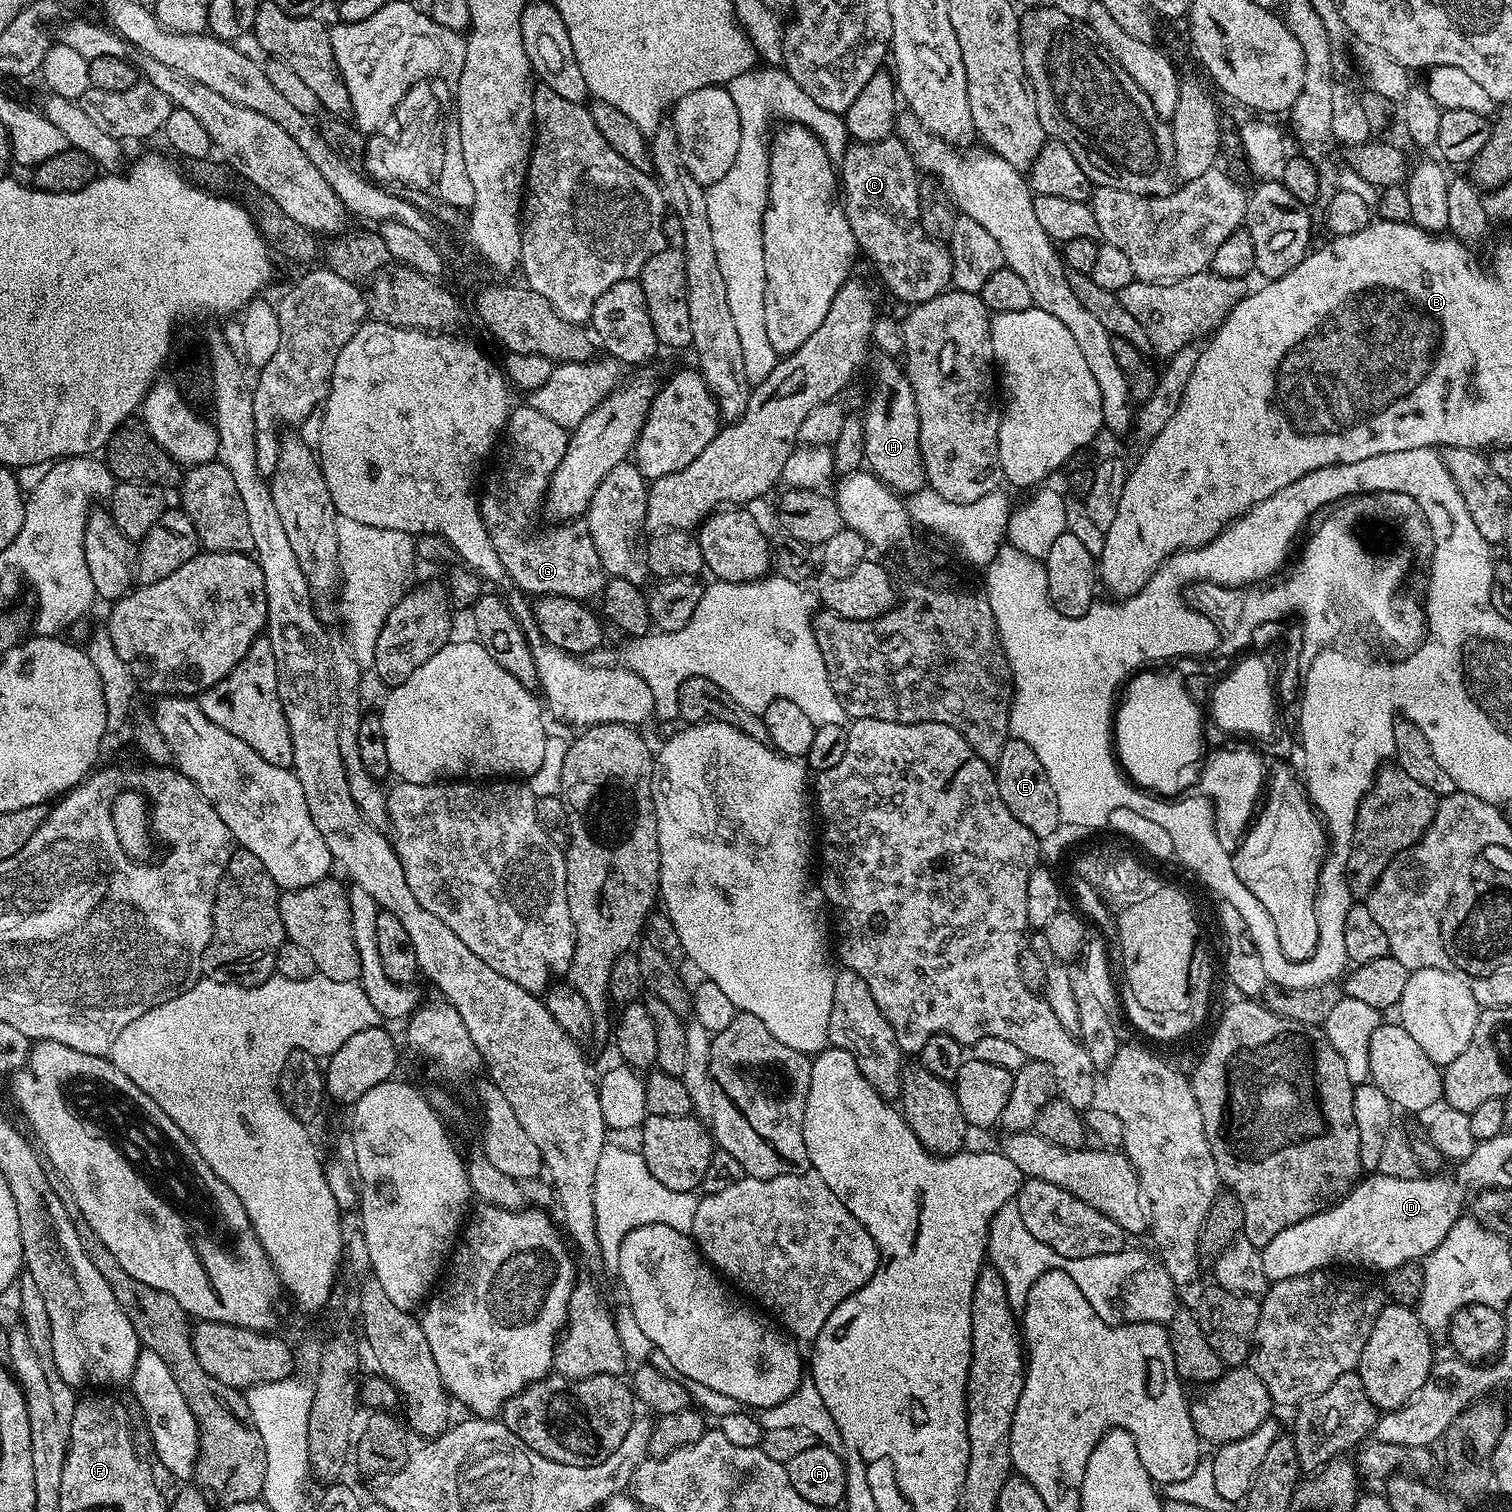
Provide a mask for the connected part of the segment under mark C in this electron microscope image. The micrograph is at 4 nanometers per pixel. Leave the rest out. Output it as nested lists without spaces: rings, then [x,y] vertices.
[[[896,134],[873,144],[849,143],[838,164],[838,184],[842,189],[844,213],[850,222],[850,230],[854,230],[857,249],[863,255],[864,252],[868,255],[868,260],[876,267],[881,282],[904,306],[926,302],[945,291],[952,283],[951,251],[941,241],[929,237],[928,232],[919,224],[920,207],[915,198],[921,183],[916,161],[908,151],[908,145]]]

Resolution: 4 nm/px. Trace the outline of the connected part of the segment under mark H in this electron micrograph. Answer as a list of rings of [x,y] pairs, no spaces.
[[[881,354],[872,360],[872,393],[862,411],[864,458],[873,476],[897,494],[911,494],[925,487],[924,463],[918,438],[918,406],[908,373],[894,357]]]

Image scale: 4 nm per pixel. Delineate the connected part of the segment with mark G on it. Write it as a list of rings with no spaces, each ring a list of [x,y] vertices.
[[[530,406],[513,407],[491,461],[492,473],[488,481],[486,476],[478,496],[480,517],[502,562],[505,577],[513,580],[519,591],[532,598],[565,596],[588,602],[591,596],[599,597],[603,593],[606,573],[587,527],[580,522],[560,522],[533,536],[528,533],[536,512],[538,516],[541,511],[550,478],[558,470],[562,454],[566,454],[568,437],[565,428],[546,418],[546,414]]]

